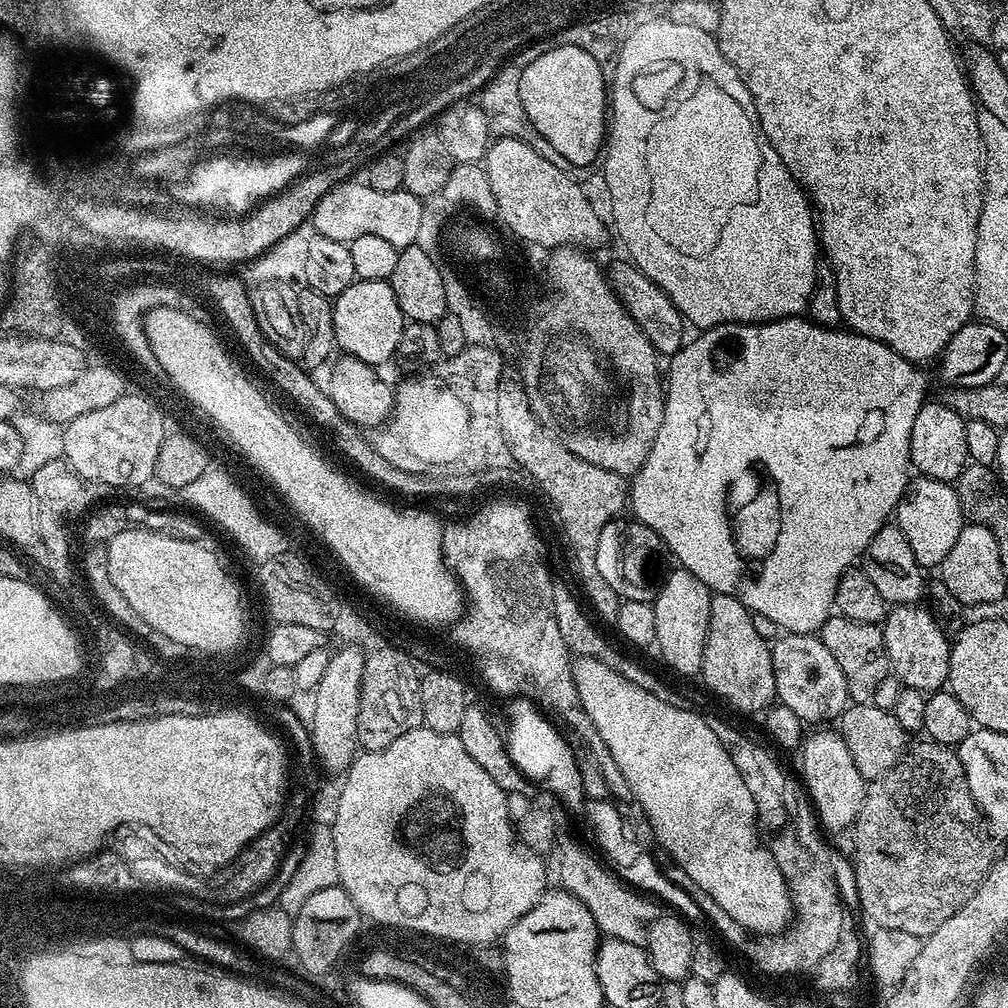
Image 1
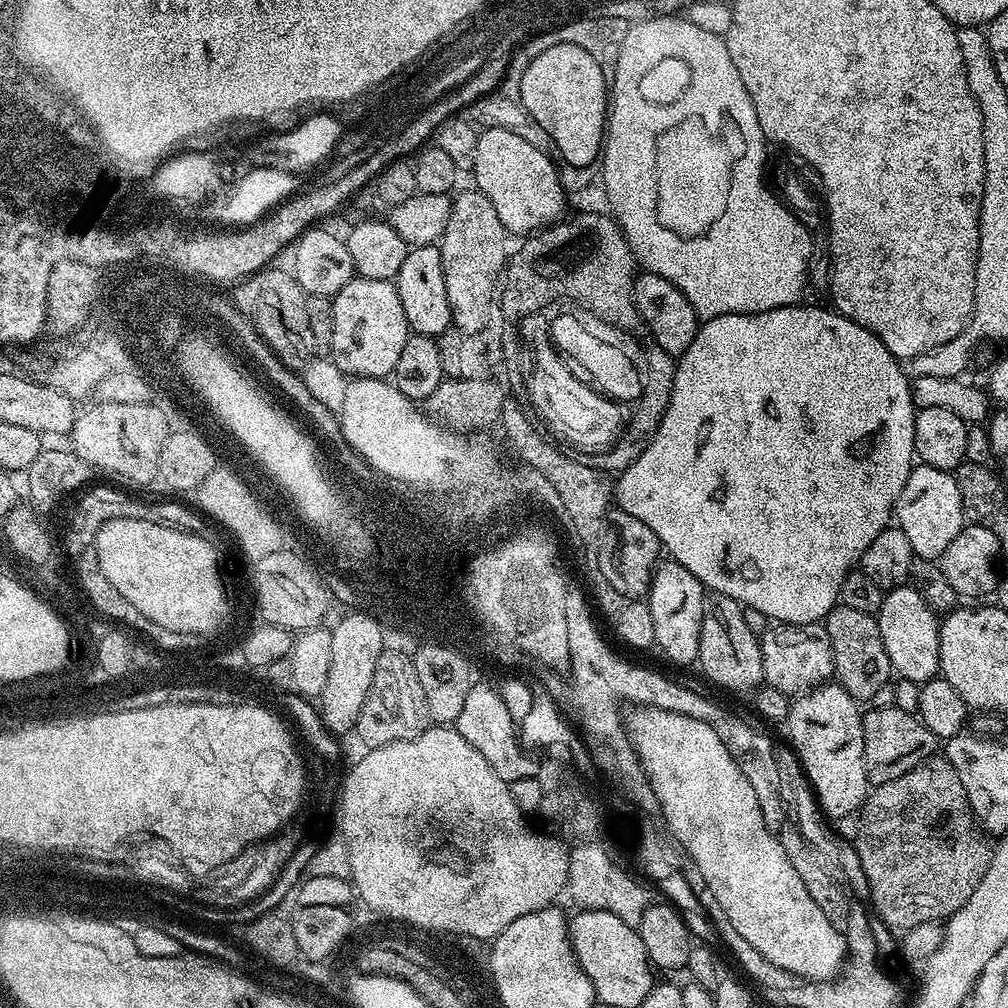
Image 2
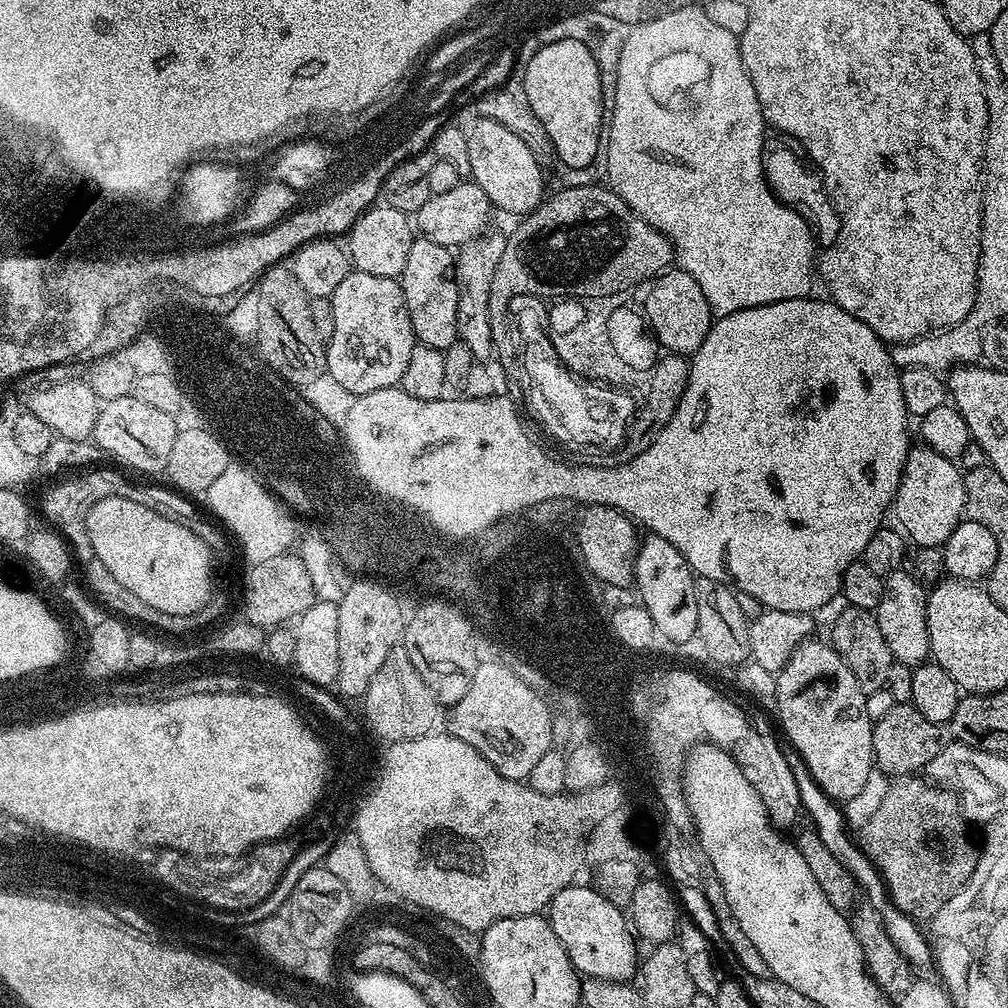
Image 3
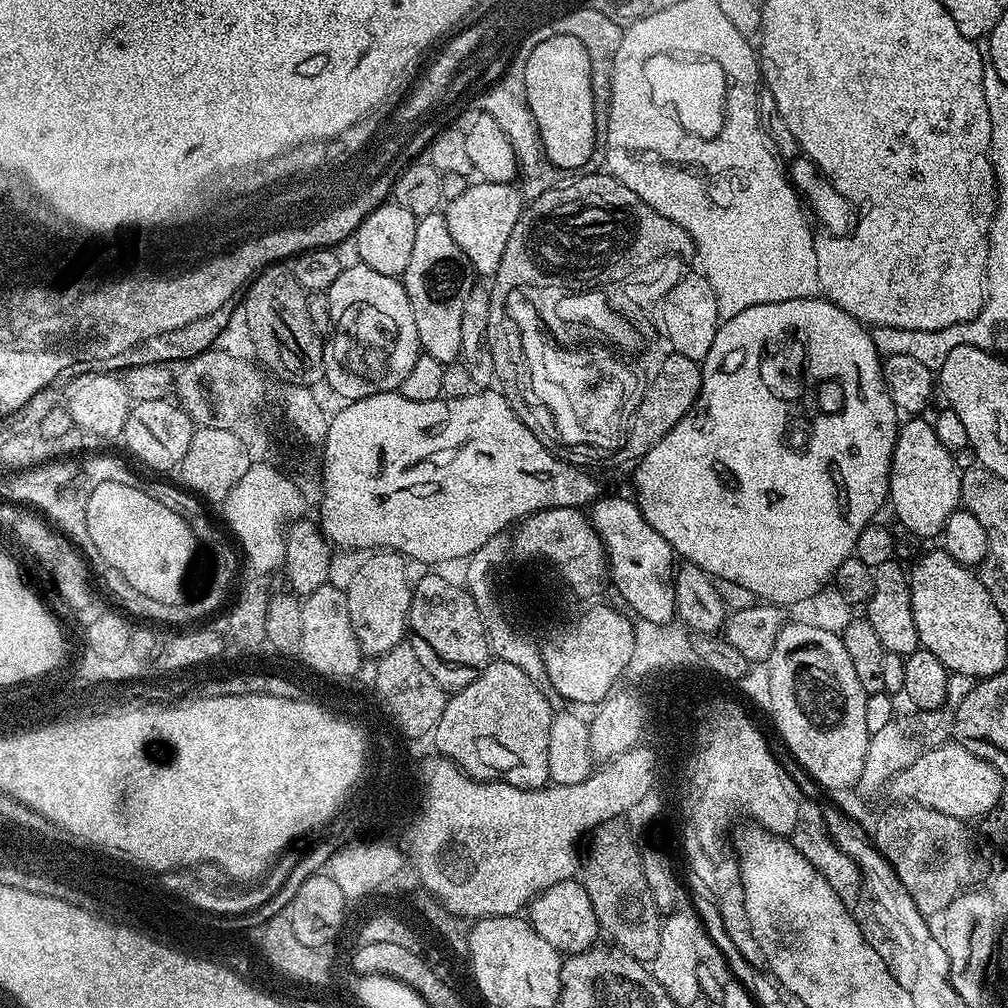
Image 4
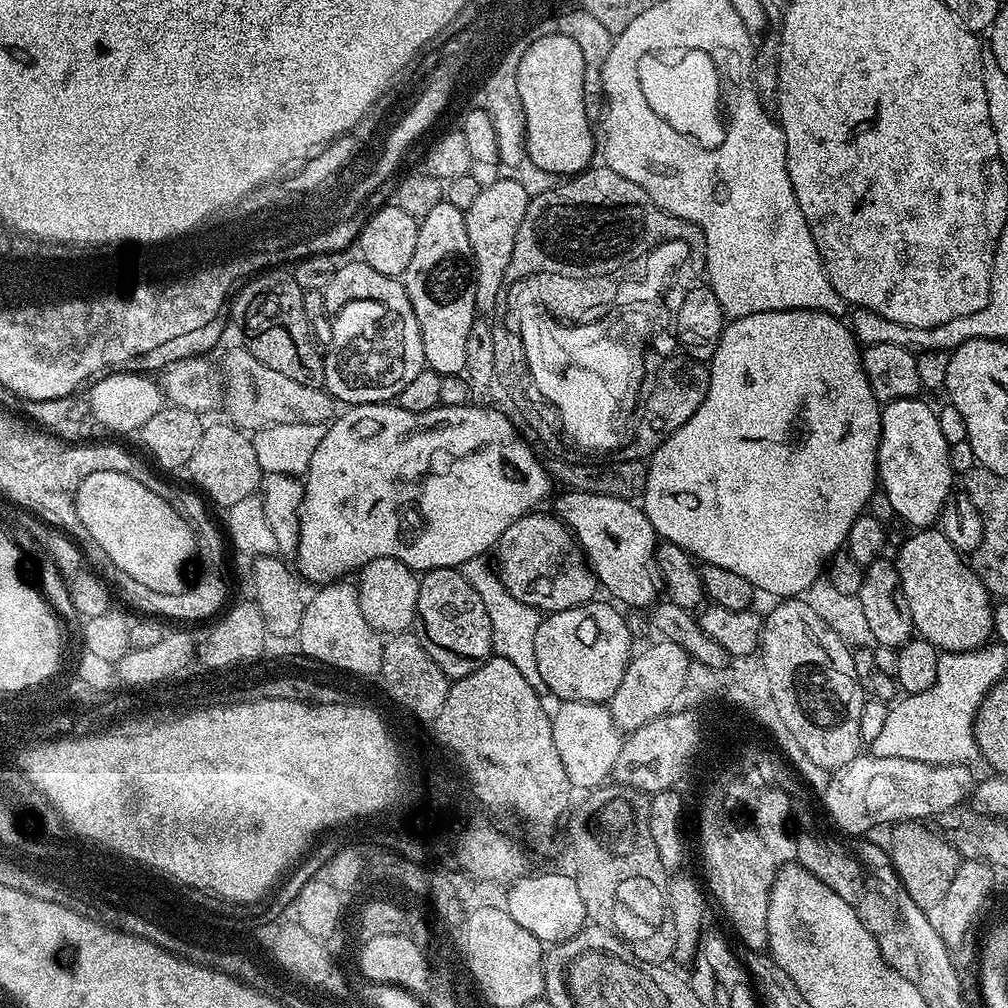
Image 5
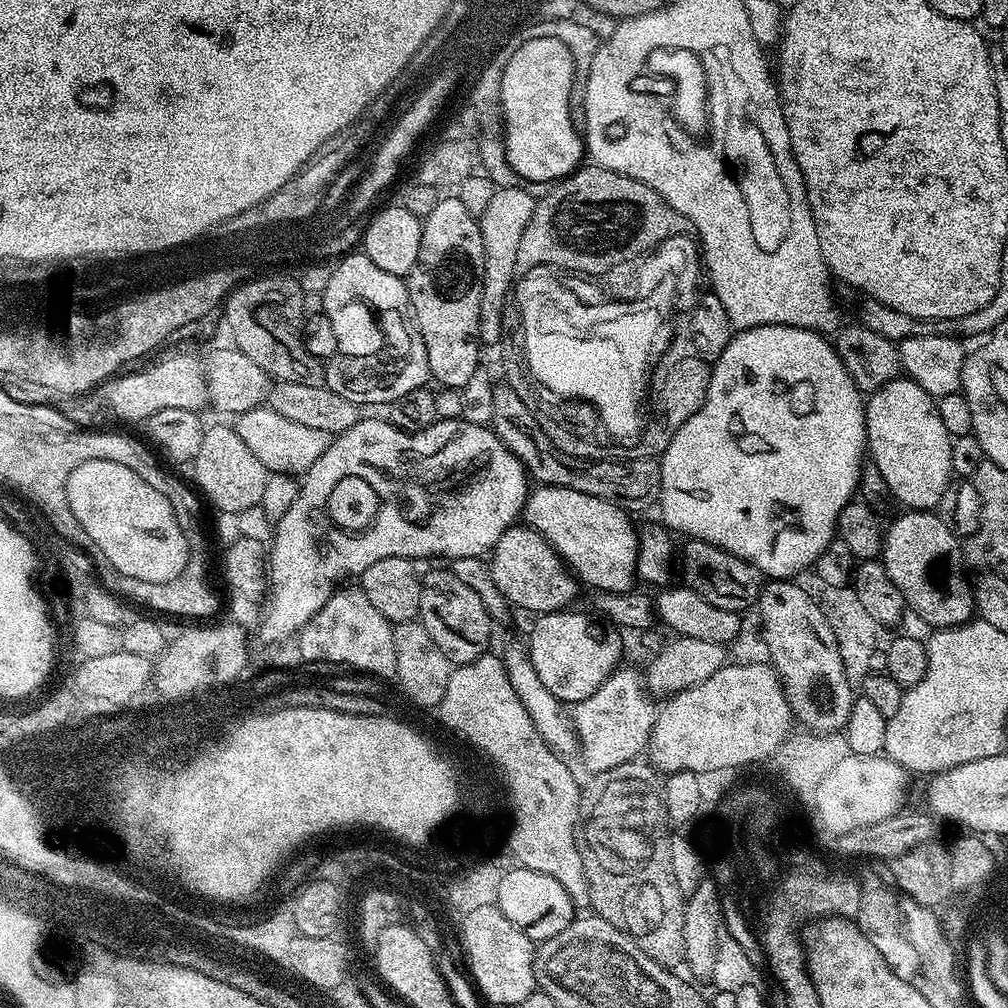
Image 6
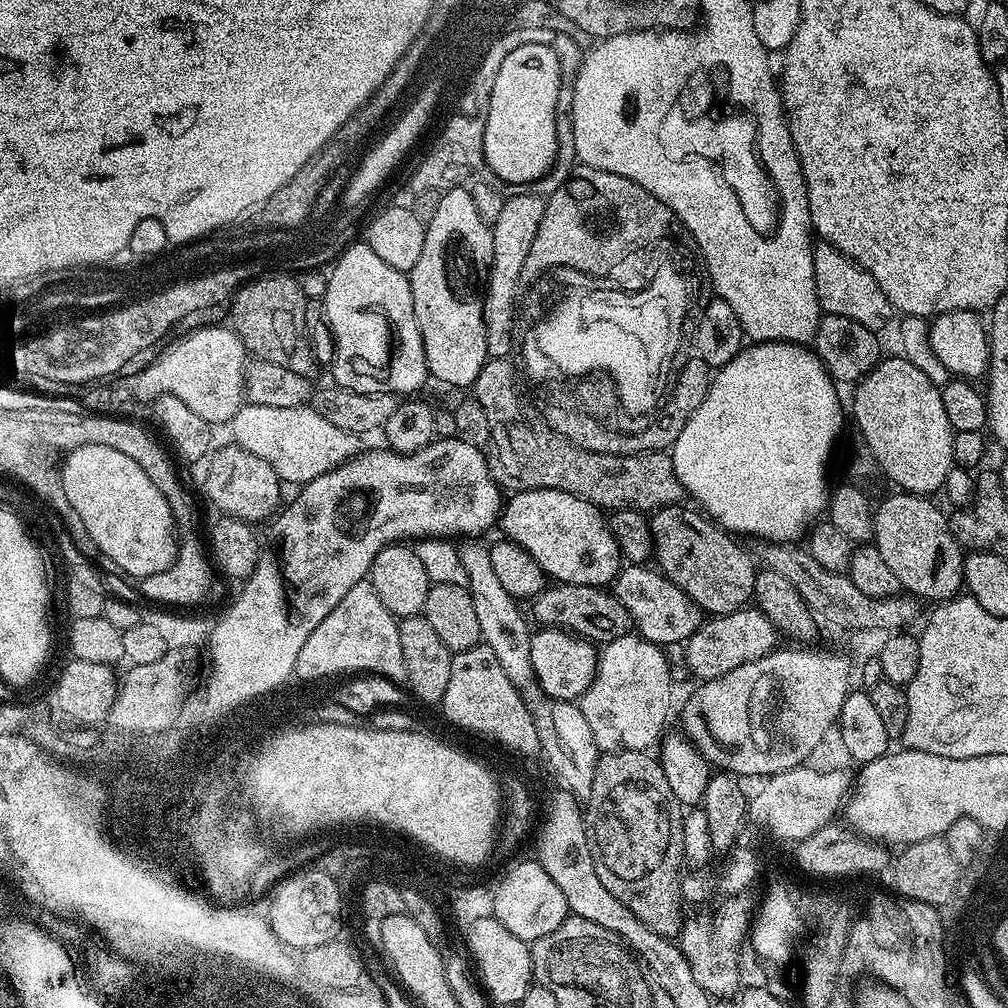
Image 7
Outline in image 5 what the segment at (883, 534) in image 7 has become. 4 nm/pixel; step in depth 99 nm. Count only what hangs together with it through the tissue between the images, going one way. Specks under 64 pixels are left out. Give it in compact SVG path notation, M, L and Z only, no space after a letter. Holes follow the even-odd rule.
M939 527L913 531L895 553L894 563L919 639L930 642L940 652L973 652L993 639L993 597L973 574L971 563L958 549L950 546L950 538L946 538Z

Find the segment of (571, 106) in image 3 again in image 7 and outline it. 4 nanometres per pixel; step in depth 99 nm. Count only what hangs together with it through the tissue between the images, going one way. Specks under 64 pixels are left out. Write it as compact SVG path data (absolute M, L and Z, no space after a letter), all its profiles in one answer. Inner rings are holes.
M531 42L526 46L518 46L518 50L510 50L506 58L502 58L502 66L498 66L498 78L494 78L488 106L482 116L483 163L497 176L495 177L497 181L522 184L520 186L535 185L542 181L540 179L551 170L552 163L556 160L556 151L560 148L560 140L556 137L556 107L561 107L562 104L560 94L562 61L558 53L556 48L546 46L542 42Z

